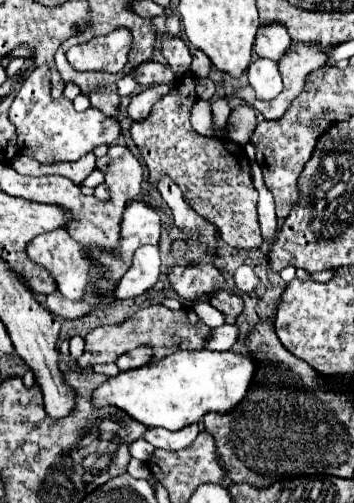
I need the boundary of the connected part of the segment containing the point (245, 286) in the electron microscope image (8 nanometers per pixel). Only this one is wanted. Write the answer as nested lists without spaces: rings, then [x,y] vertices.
[[[239,266],[235,270],[235,274],[233,274],[233,282],[235,282],[235,288],[237,290],[249,294],[257,286],[257,276],[255,276],[255,272],[249,266]]]

